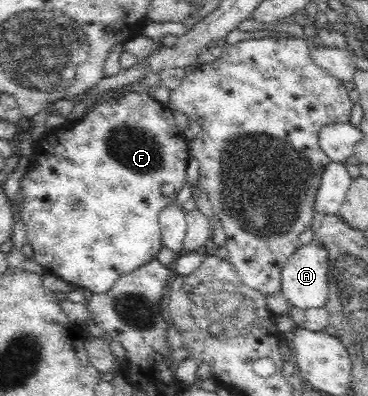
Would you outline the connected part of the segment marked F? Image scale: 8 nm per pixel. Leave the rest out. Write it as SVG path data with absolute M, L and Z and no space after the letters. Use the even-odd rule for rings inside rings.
M129 91L118 98L108 98L95 105L93 110L84 115L81 120L49 129L44 138L35 142L32 165L22 176L20 189L17 192L21 197L19 208L21 218L23 218L23 224L27 228L26 240L33 248L35 260L47 273L59 277L77 289L87 289L92 295L107 294L122 275L133 272L133 270L154 260L163 246L162 232L158 221L159 212L165 209L165 206L176 202L177 194L186 181L185 170L187 170L187 162L190 158L188 143L183 132L179 131L173 113L171 113L167 104L160 103L147 93L135 93L135 91ZM163 184L171 184L174 188L173 194L170 196L163 194L163 191L161 191Z

